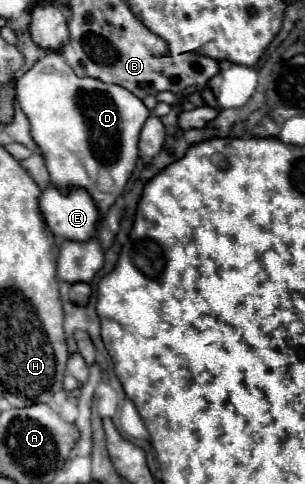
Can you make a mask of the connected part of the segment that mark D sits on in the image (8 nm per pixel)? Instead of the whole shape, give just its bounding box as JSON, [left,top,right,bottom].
[16,50,150,214]

